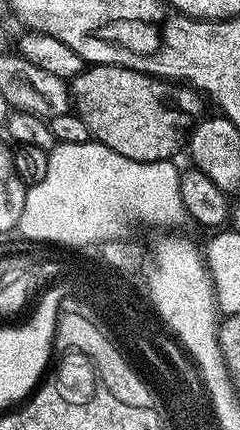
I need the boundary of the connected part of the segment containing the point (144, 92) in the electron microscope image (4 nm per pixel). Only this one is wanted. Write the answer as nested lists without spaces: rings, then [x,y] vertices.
[[[97,64],[87,65],[75,78],[69,79],[68,82],[68,98],[72,103],[73,113],[78,114],[80,120],[84,120],[84,124],[88,124],[91,139],[95,142],[103,142],[108,148],[120,152],[120,156],[137,162],[165,162],[175,157],[173,154],[178,150],[178,98],[174,95],[174,90],[175,87],[171,83],[161,78],[152,78],[148,74],[141,74],[123,66],[99,66]]]

